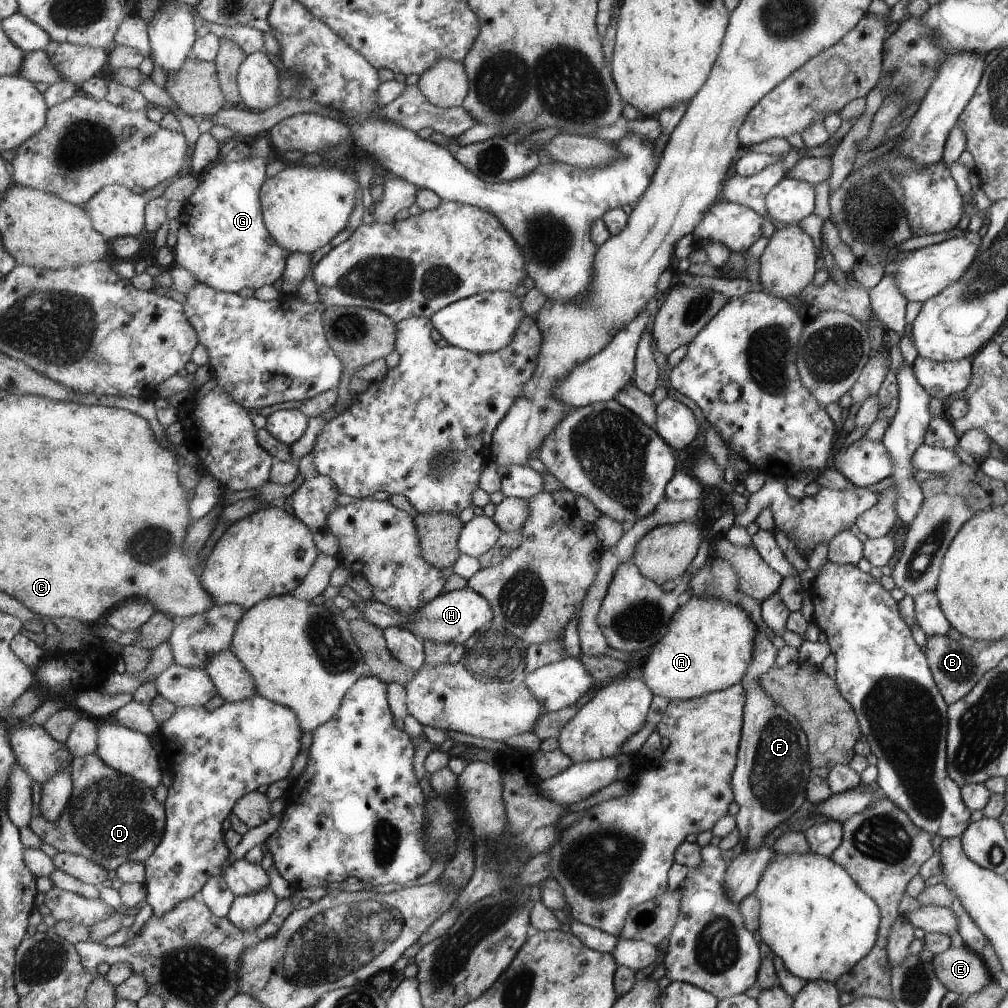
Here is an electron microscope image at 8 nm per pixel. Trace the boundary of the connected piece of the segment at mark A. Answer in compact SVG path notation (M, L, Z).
M689 594L685 604L678 606L666 626L664 635L653 644L643 665L641 678L653 695L670 700L697 698L711 691L720 691L739 683L754 658L755 624L739 603L721 597L700 597Z

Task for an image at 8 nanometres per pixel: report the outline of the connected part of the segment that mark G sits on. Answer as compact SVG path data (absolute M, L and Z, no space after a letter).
M258 138L251 146L251 154L243 160L216 163L208 173L199 176L199 186L195 194L183 203L183 211L179 217L175 264L190 270L199 283L228 293L236 293L243 288L257 290L265 284L275 284L286 271L291 254L267 228L260 199L260 190L267 180L267 166L271 162L273 148L265 138Z

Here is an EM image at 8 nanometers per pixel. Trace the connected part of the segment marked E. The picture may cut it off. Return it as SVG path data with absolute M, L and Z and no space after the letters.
M963 944L961 948L949 947L939 955L932 956L932 965L936 971L937 980L951 992L969 996L981 988L987 986L993 980L991 973L988 972L982 957L973 952L967 945Z

